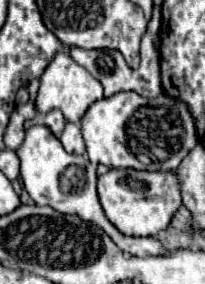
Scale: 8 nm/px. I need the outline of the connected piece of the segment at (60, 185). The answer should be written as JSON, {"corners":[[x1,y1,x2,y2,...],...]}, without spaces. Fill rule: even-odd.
{"corners":[[33,125,31,129,25,131,25,141,17,149,17,155,21,159,21,181,23,187,27,189,29,197,37,205,49,205,57,209,59,213,77,213,85,221,93,221,113,237,113,241,129,255,135,257,157,257,157,255,167,255,169,251,163,247,163,243,155,237,125,237,119,233,105,217,99,199,97,199,97,187,95,187,95,167,89,163,85,155,71,155,63,149,61,141,45,129,45,125]]}

